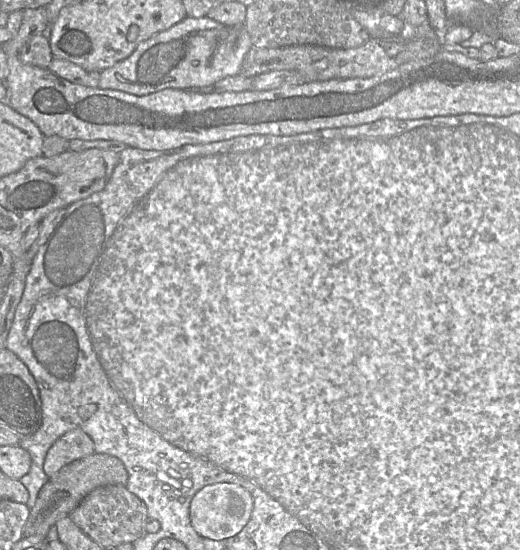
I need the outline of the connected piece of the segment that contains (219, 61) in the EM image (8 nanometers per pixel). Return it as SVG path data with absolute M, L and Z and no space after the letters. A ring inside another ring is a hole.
M207 16L184 20L142 41L133 53L112 67L100 71L98 87L143 96L167 88L199 89L241 72L244 57L252 48L245 27L228 27Z

